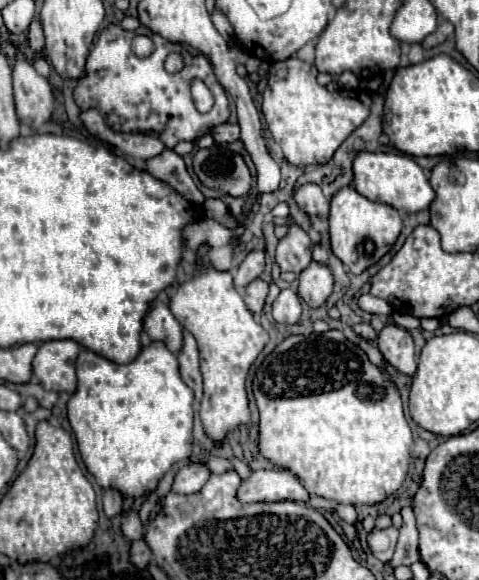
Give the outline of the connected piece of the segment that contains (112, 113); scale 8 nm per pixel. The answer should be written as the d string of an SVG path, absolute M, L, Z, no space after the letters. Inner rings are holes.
M109 24L97 38L93 50L87 56L87 74L75 86L75 102L81 110L97 108L103 114L107 126L117 132L143 132L155 134L165 146L175 146L181 140L197 140L203 134L211 132L213 126L219 126L229 120L229 98L225 88L213 74L209 60L199 54L191 56L181 44L173 44L159 34L153 34L147 26L139 26L129 32L119 24ZM137 34L145 34L155 42L155 52L151 58L139 58L131 50L131 40ZM169 52L181 52L185 56L185 68L177 74L169 74L163 68L165 56ZM201 78L215 96L215 106L207 114L197 112L191 94L189 82Z

